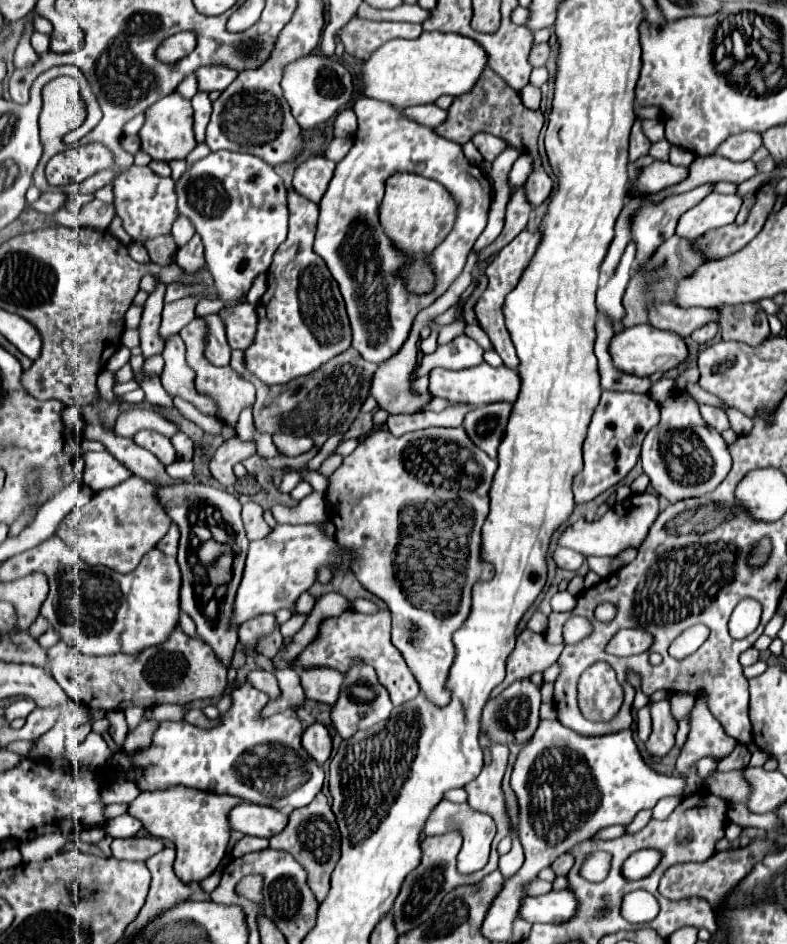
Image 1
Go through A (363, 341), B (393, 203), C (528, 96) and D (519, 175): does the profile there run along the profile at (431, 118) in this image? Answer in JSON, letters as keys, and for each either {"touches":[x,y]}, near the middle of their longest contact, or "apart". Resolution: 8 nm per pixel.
{"A":{"touches":[417,121]},"B":"apart","C":"apart","D":"apart"}

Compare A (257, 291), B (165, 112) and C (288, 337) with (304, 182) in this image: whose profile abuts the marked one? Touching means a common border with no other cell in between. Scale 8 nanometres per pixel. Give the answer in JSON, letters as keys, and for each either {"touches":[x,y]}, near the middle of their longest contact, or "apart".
{"A":"apart","B":"apart","C":{"touches":[303,195]}}

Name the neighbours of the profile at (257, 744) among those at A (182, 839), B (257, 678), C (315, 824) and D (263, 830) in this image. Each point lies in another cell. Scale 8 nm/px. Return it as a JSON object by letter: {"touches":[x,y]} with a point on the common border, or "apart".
{"A":{"touches":[196,789]},"B":{"touches":[259,689]},"C":{"touches":[306,804]},"D":{"touches":[265,806]}}

